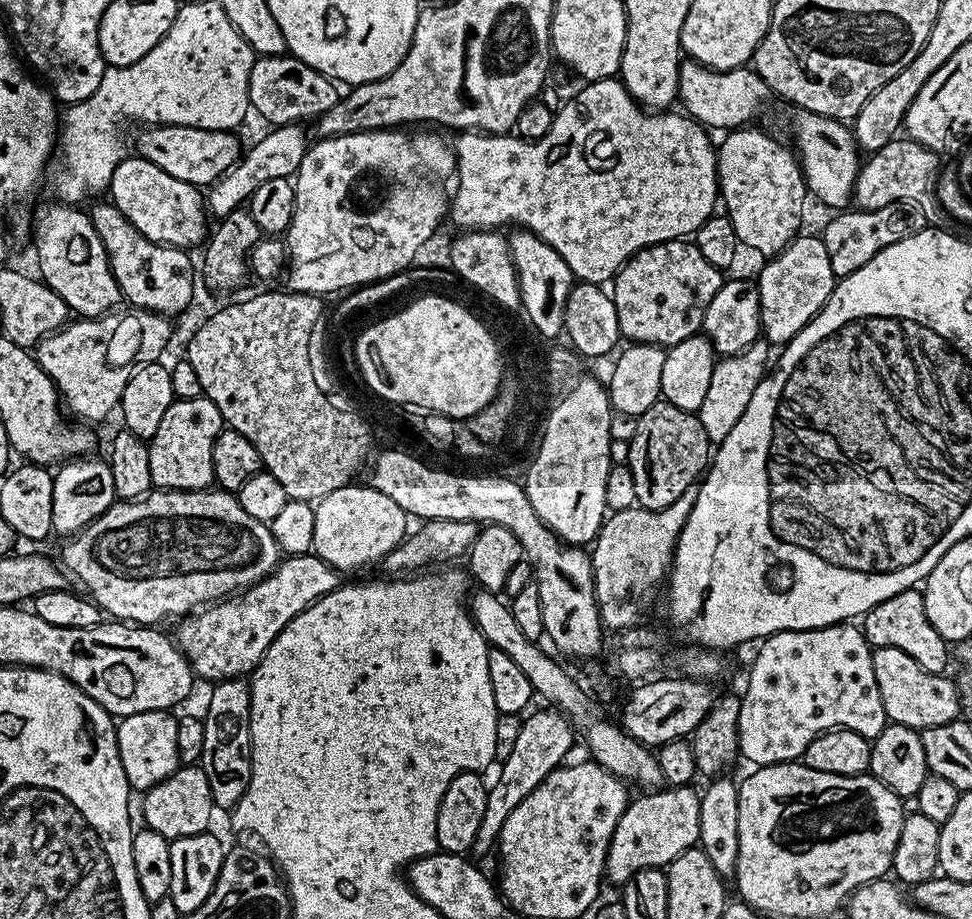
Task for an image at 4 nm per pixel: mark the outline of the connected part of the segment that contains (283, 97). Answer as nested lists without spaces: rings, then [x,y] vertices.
[[[291,54],[262,56],[252,61],[248,102],[251,111],[269,120],[269,125],[308,122],[330,110],[330,106],[340,100],[341,93],[336,92],[336,88],[337,85],[328,77]]]

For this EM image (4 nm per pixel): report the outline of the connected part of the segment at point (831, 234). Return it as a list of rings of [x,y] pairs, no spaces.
[[[909,200],[890,202],[890,206],[878,206],[878,210],[866,210],[865,208],[840,210],[833,216],[836,217],[825,226],[824,232],[822,231],[822,239],[826,246],[826,254],[830,254],[830,266],[838,278],[854,274],[854,270],[866,266],[866,262],[870,262],[870,258],[874,258],[874,254],[886,250],[886,246],[894,246],[894,242],[902,242],[902,238],[910,238],[929,227],[930,224],[930,217],[922,210],[922,206]]]

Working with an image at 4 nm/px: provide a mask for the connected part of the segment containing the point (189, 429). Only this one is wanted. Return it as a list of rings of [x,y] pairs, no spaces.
[[[206,395],[185,400],[173,399],[172,405],[162,414],[158,430],[148,441],[150,478],[156,490],[169,492],[202,492],[213,487],[214,442],[226,425],[218,406]]]

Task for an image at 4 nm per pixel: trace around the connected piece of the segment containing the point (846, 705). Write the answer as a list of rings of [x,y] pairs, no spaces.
[[[855,623],[831,624],[801,632],[775,632],[760,646],[752,660],[752,669],[748,672],[748,685],[740,696],[738,714],[740,756],[748,759],[752,763],[750,765],[799,761],[806,746],[810,746],[810,742],[814,742],[821,732],[828,732],[832,728],[854,730],[870,742],[882,734],[889,719],[882,706],[882,694],[878,694],[878,682],[874,682],[873,649]]]

